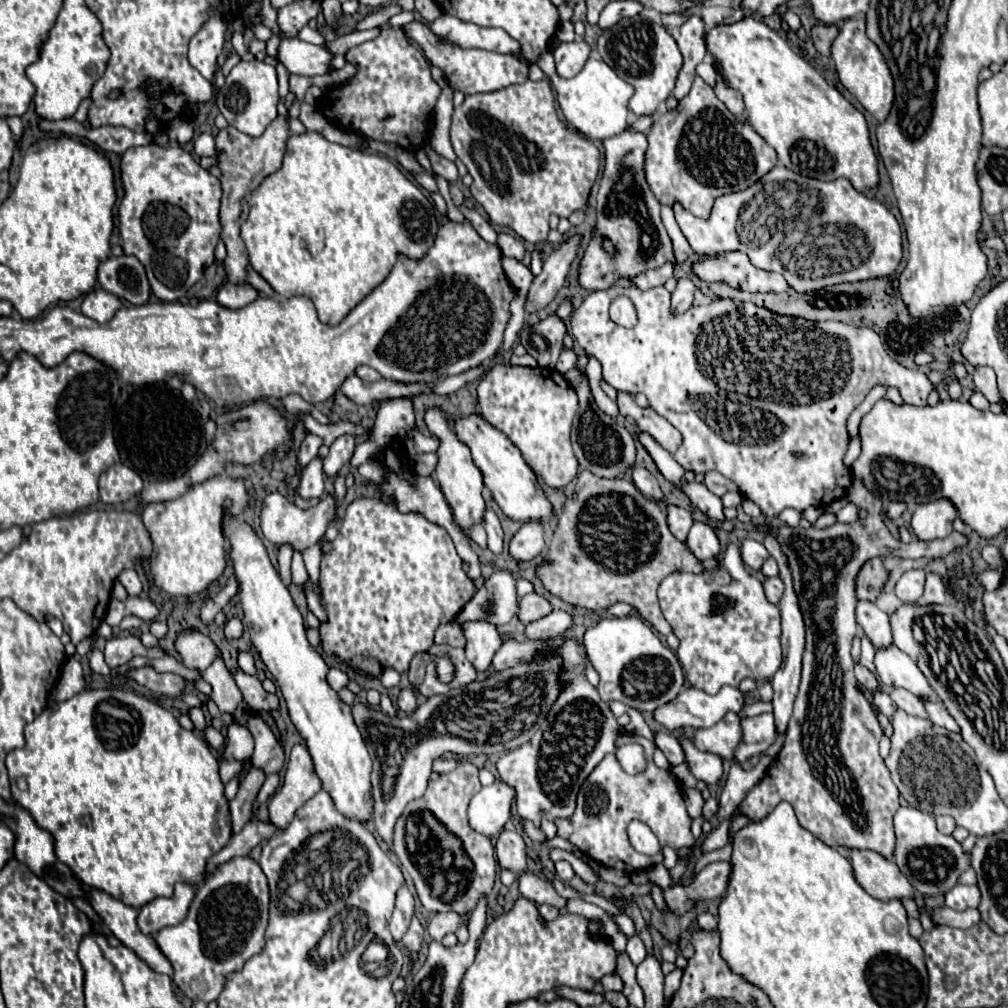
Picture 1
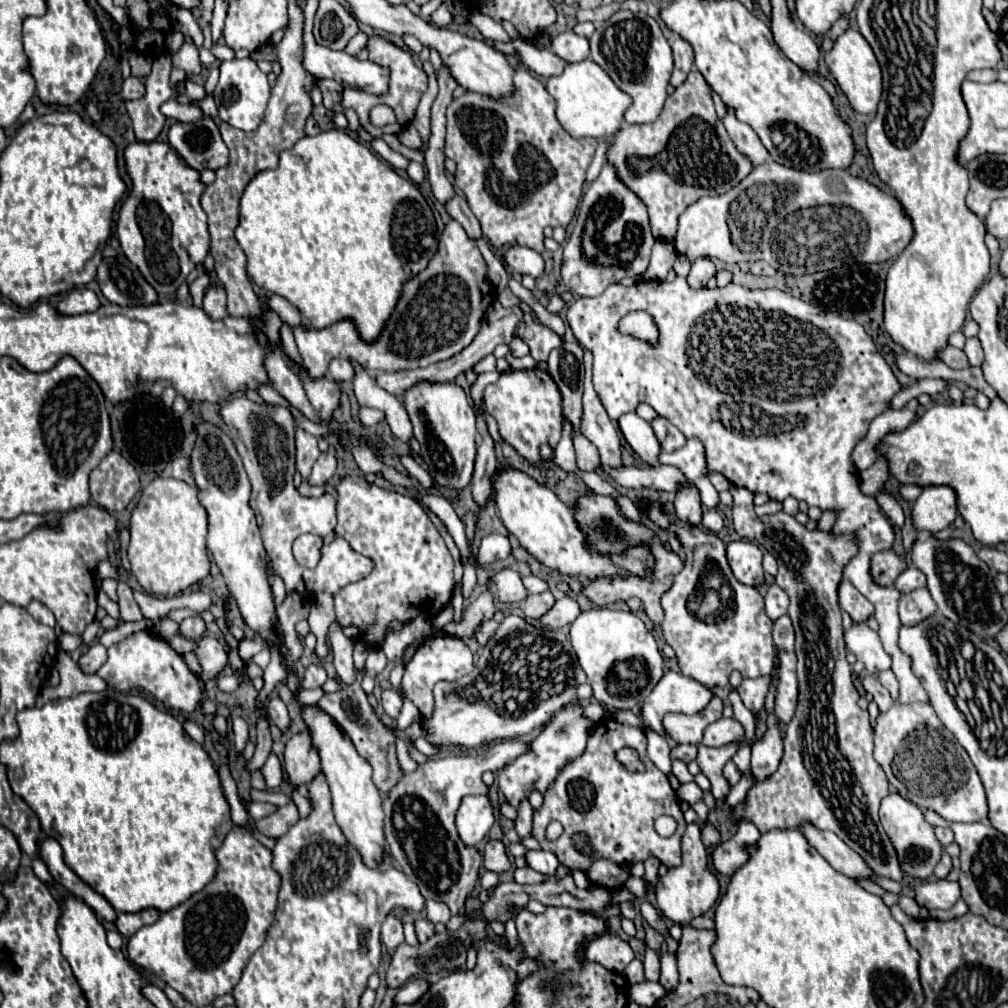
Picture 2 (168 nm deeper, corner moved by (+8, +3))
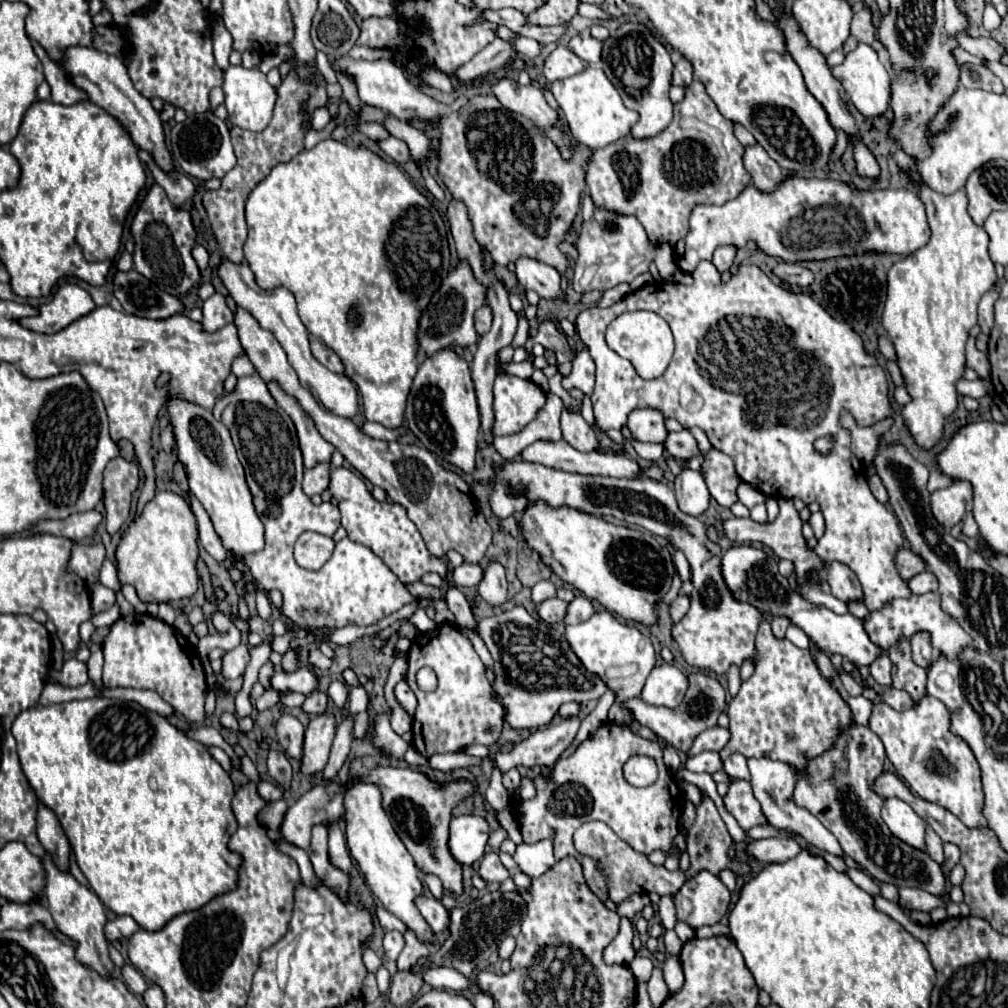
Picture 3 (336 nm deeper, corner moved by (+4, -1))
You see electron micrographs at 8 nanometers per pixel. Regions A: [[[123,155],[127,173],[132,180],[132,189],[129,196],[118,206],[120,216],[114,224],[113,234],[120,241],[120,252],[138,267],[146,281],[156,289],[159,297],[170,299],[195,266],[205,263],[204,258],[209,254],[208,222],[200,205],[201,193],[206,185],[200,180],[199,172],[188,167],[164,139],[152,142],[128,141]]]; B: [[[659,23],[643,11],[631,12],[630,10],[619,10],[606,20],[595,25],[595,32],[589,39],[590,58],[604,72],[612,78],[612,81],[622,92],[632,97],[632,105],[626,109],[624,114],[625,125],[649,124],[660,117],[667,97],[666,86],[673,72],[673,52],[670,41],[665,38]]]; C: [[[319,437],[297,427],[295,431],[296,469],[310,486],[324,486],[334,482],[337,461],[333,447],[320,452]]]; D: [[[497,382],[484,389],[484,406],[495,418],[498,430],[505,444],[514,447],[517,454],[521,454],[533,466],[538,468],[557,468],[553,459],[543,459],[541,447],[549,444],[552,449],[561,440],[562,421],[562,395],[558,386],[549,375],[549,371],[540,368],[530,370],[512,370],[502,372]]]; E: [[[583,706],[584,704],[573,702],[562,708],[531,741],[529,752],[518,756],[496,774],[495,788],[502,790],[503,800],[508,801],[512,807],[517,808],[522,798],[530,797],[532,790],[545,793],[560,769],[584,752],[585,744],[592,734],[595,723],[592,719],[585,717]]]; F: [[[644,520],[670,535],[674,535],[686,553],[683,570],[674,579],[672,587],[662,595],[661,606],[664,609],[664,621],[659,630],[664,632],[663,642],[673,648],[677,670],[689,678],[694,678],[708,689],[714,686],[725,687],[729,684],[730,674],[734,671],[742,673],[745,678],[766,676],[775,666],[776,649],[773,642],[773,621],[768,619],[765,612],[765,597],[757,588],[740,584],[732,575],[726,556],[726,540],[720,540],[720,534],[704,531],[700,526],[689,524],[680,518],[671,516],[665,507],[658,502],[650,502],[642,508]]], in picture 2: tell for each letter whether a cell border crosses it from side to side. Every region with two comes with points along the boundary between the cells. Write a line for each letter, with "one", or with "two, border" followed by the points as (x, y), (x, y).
A: one
B: one
C: two, border (321, 453), (313, 463), (307, 479)
D: one
E: one
F: one

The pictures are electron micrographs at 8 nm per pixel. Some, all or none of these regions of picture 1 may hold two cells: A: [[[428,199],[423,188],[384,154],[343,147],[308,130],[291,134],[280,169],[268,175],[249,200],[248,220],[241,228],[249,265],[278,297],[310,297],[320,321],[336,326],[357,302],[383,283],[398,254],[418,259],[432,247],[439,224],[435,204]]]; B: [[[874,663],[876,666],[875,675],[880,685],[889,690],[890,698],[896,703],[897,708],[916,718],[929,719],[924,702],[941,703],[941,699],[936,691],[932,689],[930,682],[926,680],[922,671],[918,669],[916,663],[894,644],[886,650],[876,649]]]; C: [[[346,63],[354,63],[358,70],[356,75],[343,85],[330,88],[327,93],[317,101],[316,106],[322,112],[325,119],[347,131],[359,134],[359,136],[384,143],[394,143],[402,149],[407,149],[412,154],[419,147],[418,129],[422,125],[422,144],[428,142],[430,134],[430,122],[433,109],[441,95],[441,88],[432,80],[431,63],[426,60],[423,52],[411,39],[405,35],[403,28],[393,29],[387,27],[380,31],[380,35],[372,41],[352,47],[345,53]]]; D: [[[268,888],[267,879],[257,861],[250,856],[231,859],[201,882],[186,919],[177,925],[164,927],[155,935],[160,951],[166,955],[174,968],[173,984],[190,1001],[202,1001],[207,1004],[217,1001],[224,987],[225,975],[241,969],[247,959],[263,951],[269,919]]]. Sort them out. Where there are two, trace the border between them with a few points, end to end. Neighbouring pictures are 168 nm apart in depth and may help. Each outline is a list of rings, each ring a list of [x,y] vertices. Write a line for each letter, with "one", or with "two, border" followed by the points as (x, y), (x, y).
A: one
B: two, border (889, 690), (892, 687), (904, 688), (923, 702)
C: one
D: one

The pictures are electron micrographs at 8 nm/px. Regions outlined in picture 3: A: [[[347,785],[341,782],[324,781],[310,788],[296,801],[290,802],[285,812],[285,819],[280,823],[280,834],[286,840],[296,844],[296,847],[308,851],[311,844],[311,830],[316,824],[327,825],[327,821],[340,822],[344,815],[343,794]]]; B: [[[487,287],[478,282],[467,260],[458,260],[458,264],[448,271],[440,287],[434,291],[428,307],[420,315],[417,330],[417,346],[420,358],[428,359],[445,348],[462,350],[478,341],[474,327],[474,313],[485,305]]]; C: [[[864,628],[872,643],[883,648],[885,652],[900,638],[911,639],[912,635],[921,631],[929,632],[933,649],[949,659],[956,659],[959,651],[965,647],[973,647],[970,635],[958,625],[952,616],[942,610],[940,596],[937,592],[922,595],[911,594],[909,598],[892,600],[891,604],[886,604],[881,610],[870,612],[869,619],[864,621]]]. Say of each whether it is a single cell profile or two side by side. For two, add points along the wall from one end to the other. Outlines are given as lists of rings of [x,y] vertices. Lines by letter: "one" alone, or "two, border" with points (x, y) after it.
A: one
B: one
C: one

